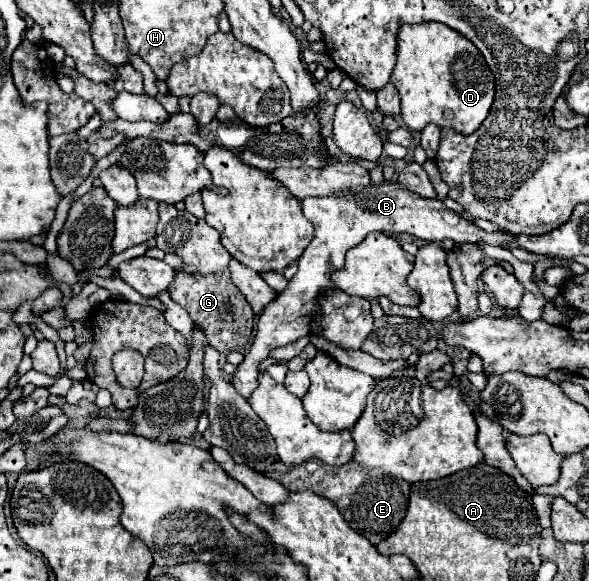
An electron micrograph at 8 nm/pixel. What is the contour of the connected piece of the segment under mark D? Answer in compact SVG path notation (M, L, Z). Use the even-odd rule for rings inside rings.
M424 22L424 24L404 24L398 32L398 62L392 72L390 82L398 88L402 98L402 120L410 130L422 130L426 124L436 124L440 128L452 128L460 134L472 134L480 128L488 116L494 102L494 76L480 54L480 50L462 34L446 24Z

